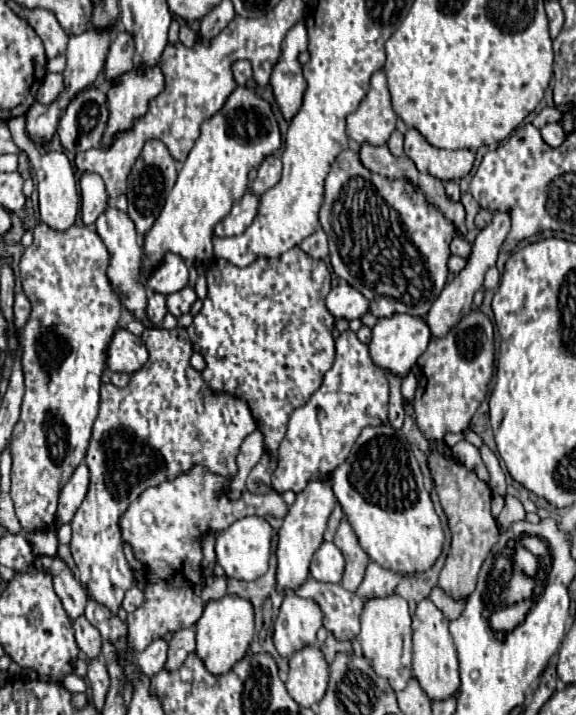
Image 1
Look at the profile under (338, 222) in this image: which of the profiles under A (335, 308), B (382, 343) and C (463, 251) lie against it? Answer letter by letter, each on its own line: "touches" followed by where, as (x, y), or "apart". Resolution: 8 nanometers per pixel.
A: touches (358, 291)
B: touches (403, 313)
C: touches (450, 243)

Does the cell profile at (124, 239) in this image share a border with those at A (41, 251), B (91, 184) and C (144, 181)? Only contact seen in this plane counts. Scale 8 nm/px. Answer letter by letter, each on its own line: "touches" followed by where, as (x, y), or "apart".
A: touches (110, 260)
B: touches (100, 214)
C: touches (133, 223)

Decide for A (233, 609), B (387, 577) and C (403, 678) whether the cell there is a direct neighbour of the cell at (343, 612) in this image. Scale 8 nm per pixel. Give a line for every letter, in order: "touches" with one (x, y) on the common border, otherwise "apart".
A: apart
B: touches (359, 596)
C: touches (359, 620)

